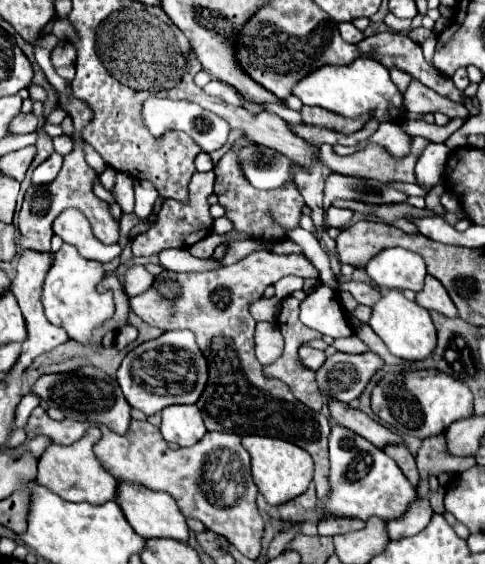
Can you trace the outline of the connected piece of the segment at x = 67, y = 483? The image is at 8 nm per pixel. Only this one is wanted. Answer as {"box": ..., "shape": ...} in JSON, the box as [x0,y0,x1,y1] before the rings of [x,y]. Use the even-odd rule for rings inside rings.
{"box":[38,426,116,504],"shape":[[[96,426],[82,436],[72,446],[58,446],[50,444],[38,464],[38,482],[58,494],[60,498],[68,502],[90,502],[90,504],[104,504],[106,500],[116,500],[116,480],[96,462],[96,456],[92,452],[94,444],[101,438],[101,431]]]}

